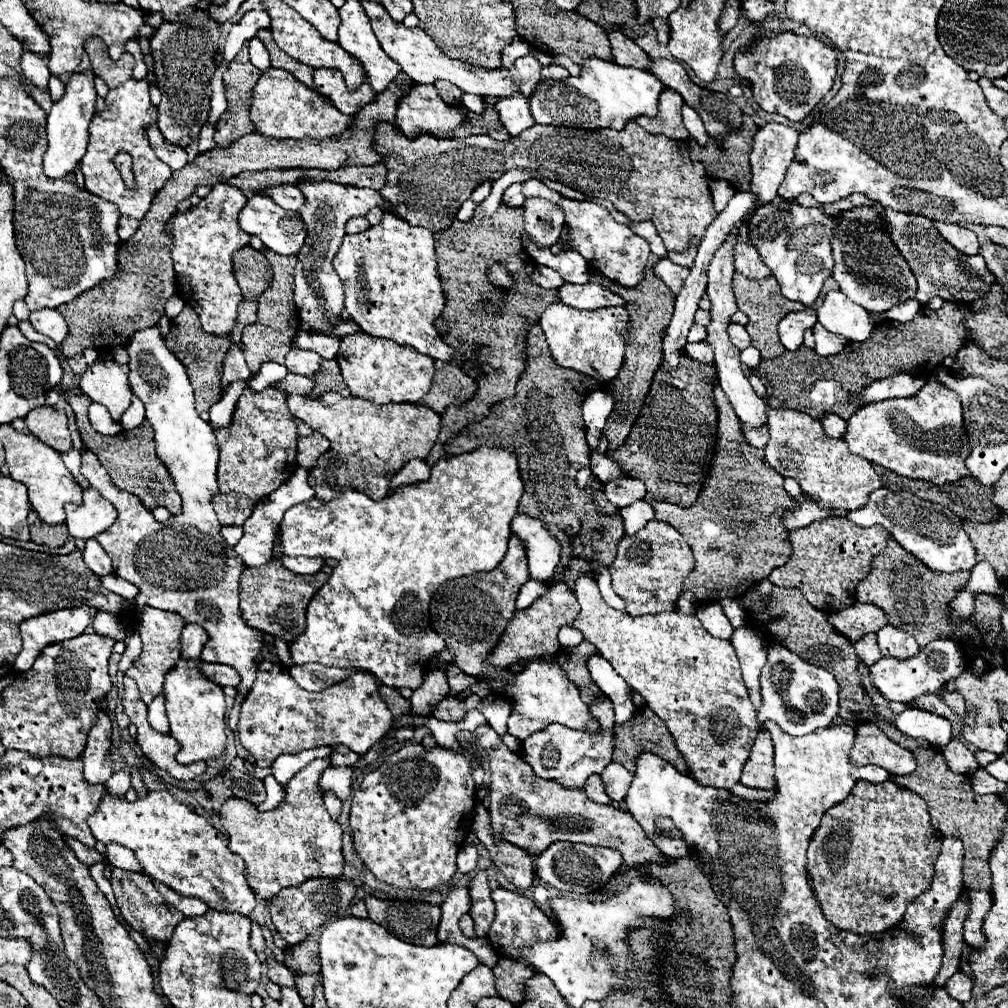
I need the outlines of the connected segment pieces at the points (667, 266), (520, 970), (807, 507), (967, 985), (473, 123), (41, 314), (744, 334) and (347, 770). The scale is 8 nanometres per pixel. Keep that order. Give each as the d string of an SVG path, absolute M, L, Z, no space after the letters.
M660 259L660 263L656 263L656 267L654 267L654 273L656 273L656 277L660 277L660 279L670 287L670 291L677 296L688 275L688 267L676 265L676 263L672 263L670 259Z
M500 959L498 965L492 969L492 973L496 977L498 995L510 1001L512 1005L518 1005L522 1001L524 981L534 975L530 969L524 969L524 965L516 965L514 961L508 959Z
M806 495L806 501L804 503L798 503L798 501L794 501L794 503L796 503L796 511L784 515L784 527L788 531L792 531L796 527L806 527L806 525L810 525L816 519L820 521L820 519L830 517L830 511L820 509L816 505L816 501L812 501L808 495Z
M962 971L956 972L943 987L952 999L958 999L962 1003L968 1003L972 998L972 980Z
M484 97L484 113L476 115L472 111L468 111L464 105L460 105L460 109L466 111L466 121L452 131L450 135L444 135L446 139L456 139L456 137L470 137L470 135L488 135L496 141L508 141L508 131L504 129L504 125L500 123L498 111L496 111L496 101L492 97Z
M40 309L40 311L32 311L30 313L30 323L32 327L50 337L56 345L60 345L66 337L66 325L64 325L64 317L60 317L60 313L56 309Z
M732 323L732 325L728 327L728 335L730 335L730 341L732 341L740 351L744 351L744 349L752 343L748 331L746 331L742 325L734 325L734 323Z
M328 767L320 779L322 791L334 791L342 801L350 797L350 777L354 775L352 767Z

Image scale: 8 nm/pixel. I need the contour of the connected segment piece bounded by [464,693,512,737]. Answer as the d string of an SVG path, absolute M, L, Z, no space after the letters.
M490 693L488 699L480 699L476 695L468 695L468 699L464 701L466 711L478 709L484 713L484 717L488 719L488 725L492 725L492 729L502 737L506 733L506 721L512 713L512 705L496 693Z

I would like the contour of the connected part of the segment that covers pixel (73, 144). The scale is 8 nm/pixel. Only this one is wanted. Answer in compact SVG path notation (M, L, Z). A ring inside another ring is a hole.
M72 73L66 93L60 101L52 105L52 111L46 121L46 137L48 149L44 153L44 175L48 179L62 179L76 171L78 163L82 161L86 147L88 147L88 125L94 115L94 75L92 73Z

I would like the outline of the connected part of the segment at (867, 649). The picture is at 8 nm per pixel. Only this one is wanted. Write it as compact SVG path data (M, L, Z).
M868 633L868 635L864 635L860 641L856 641L854 649L856 649L856 655L860 657L860 661L862 661L866 667L874 665L874 663L882 657L882 653L880 649L878 649L878 641L875 633Z

